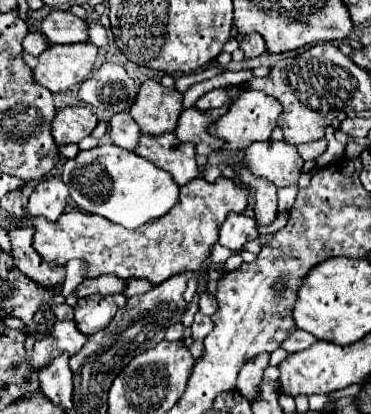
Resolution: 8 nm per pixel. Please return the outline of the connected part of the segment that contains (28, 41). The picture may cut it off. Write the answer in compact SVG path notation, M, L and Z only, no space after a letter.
M37 29L37 31L29 31L27 37L23 39L23 49L29 51L31 55L39 55L39 53L43 53L47 47L49 47L49 41L47 41L47 37L45 37L39 29Z

